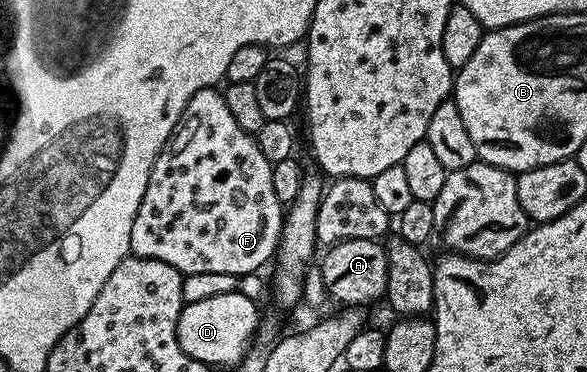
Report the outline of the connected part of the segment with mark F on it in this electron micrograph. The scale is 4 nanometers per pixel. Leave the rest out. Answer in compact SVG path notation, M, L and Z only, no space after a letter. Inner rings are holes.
M212 88L197 92L189 100L189 104L183 113L183 119L179 121L175 133L171 135L171 141L159 153L153 164L149 184L145 188L145 196L141 200L141 208L133 220L130 253L136 258L152 258L153 260L161 260L165 264L173 264L173 268L177 268L185 276L197 272L225 272L226 274L240 276L262 271L262 266L270 258L272 261L276 257L285 213L284 203L279 202L277 195L273 192L272 165L269 160L265 160L265 156L261 156L261 148L257 148L254 137L246 134L241 128L241 124L237 124L237 120L233 120L233 115L229 113L229 107L225 104L223 95L218 89Z

